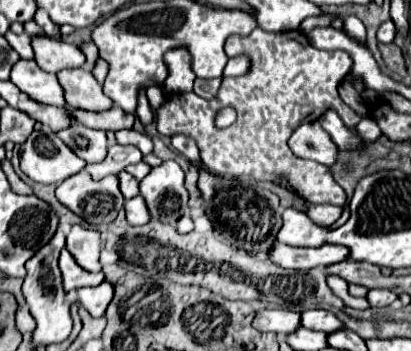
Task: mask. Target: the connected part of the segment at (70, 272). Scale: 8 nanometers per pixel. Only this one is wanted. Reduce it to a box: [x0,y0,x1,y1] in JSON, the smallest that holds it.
[59,253,103,291]

